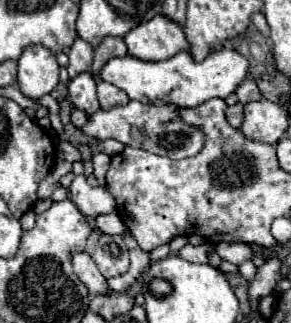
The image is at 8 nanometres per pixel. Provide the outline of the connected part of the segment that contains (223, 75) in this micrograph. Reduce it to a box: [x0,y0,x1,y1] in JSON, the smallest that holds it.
[98,47,248,109]

